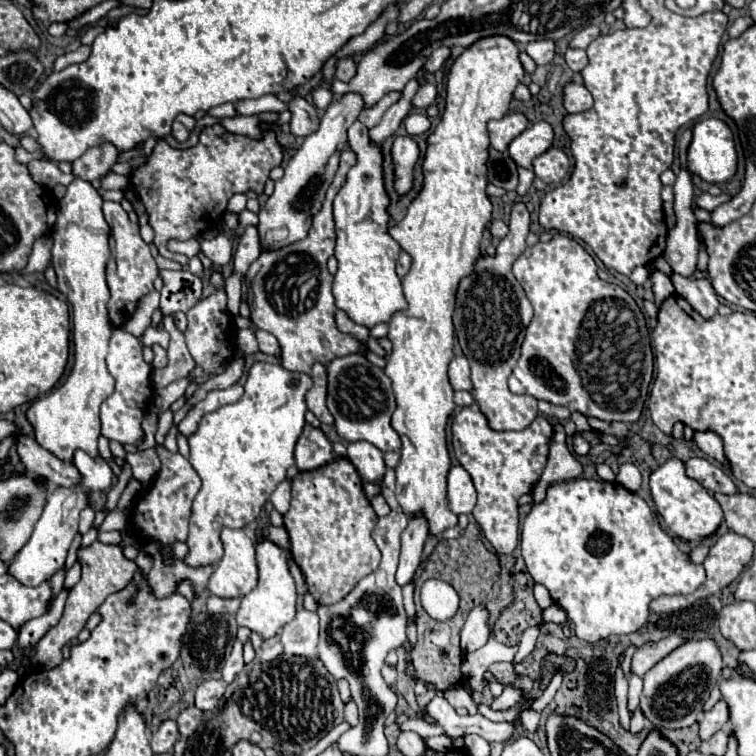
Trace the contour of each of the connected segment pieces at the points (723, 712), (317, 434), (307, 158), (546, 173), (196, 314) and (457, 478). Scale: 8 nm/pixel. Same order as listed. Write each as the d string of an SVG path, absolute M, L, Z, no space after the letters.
M720 700L720 702L716 702L716 706L710 712L706 712L700 718L700 732L698 732L700 740L706 742L712 734L722 730L726 726L726 722L728 722L728 706Z
M306 424L302 436L296 442L296 450L294 450L296 468L300 472L316 470L316 468L324 466L326 462L332 462L334 458L336 458L336 454L332 450L332 444L326 440L324 432Z
M344 94L342 98L332 100L332 104L328 106L326 114L320 120L318 130L306 136L304 144L288 162L284 176L274 184L274 194L268 198L268 202L258 214L260 216L258 232L260 232L262 248L278 250L306 238L312 216L322 208L326 190L338 170L338 158L348 140L346 130L358 118L362 108L364 108L364 102L358 94Z
M558 148L546 150L538 158L534 158L532 164L534 164L536 178L540 178L546 184L560 184L566 178L568 168L570 168L568 156Z
M216 290L208 298L202 298L186 314L188 316L188 328L186 328L184 336L186 336L186 344L188 344L190 355L196 362L196 366L188 374L190 382L200 384L200 382L206 382L208 378L212 378L216 374L222 374L230 366L230 362L236 358L236 344L234 344L236 326L234 326L234 320L230 316L228 308L226 308L226 300L228 300L226 292Z
M454 466L448 472L448 504L454 514L470 514L476 504L472 478L462 466Z

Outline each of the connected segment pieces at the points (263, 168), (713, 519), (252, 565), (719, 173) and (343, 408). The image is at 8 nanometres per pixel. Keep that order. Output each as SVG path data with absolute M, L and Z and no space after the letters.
M220 124L206 128L194 148L174 150L164 140L160 140L148 162L136 168L130 176L130 186L144 202L150 214L150 226L154 228L154 244L160 254L168 260L188 264L184 254L166 254L168 240L190 240L196 234L214 230L232 194L254 190L264 192L264 184L272 168L280 166L282 148L272 130L264 130L264 140L252 140L240 134L228 134Z
M676 456L666 460L650 474L650 494L654 500L656 512L664 520L666 528L684 540L696 542L700 538L706 538L714 534L722 524L722 508L716 502L716 498L708 494L700 482L686 476L684 462L678 460Z
M224 528L220 540L224 544L224 556L208 580L208 590L220 598L242 598L258 582L254 540L244 530L232 528Z
M718 118L700 120L688 148L688 170L710 184L730 180L738 168L732 130Z
M350 354L336 358L328 364L328 410L334 416L338 436L348 442L366 440L382 452L398 452L400 436L390 426L390 416L396 408L390 378L382 368L370 364L362 354Z

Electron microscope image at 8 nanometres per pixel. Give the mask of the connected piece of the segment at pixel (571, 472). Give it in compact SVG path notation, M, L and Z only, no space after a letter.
M558 424L554 426L554 438L550 444L550 456L548 456L548 464L536 484L534 490L534 502L542 502L546 496L546 488L554 482L564 482L564 480L574 480L582 474L582 466L580 462L570 454L570 450L566 448L566 434L564 428Z

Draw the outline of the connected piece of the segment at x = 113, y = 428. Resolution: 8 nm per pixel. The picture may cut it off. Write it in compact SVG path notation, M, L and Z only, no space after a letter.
M116 328L110 338L110 352L106 356L106 364L110 374L116 380L116 390L110 398L106 398L100 406L100 420L104 422L104 436L108 440L116 440L120 444L140 444L144 440L142 432L142 418L148 410L152 398L152 384L150 384L150 364L142 358L142 344L136 336Z

